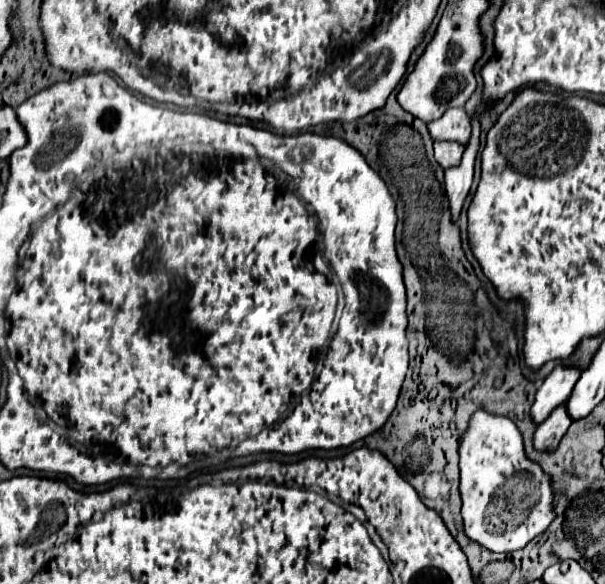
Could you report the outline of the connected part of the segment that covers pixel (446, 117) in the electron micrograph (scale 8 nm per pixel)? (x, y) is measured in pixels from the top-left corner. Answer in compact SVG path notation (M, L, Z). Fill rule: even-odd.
M464 107L448 109L440 119L428 123L428 131L432 139L450 139L466 145L470 137L470 117Z

